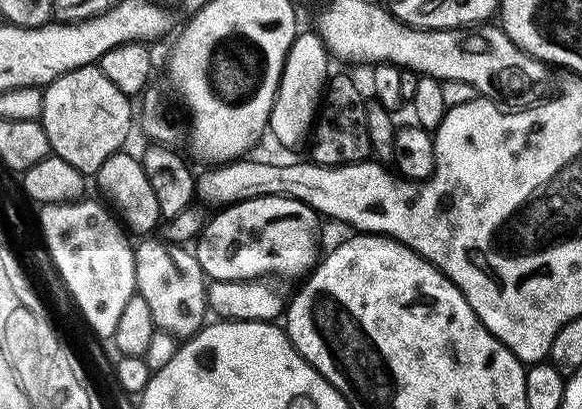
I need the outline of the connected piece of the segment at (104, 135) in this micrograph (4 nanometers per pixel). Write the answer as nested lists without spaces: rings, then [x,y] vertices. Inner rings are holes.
[[[88,66],[55,80],[44,91],[45,111],[41,113],[50,148],[71,168],[95,176],[115,155],[122,153],[133,134],[133,106],[130,95],[119,92],[97,66]]]

